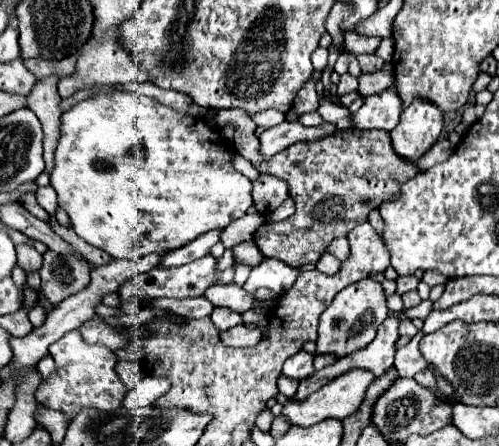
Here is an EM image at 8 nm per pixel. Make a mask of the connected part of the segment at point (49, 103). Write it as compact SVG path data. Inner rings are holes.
M42 78L36 88L28 94L28 108L38 116L44 128L44 146L46 146L46 172L52 174L54 170L54 146L58 144L58 134L60 134L60 102L62 98L58 96L56 90L58 78Z

